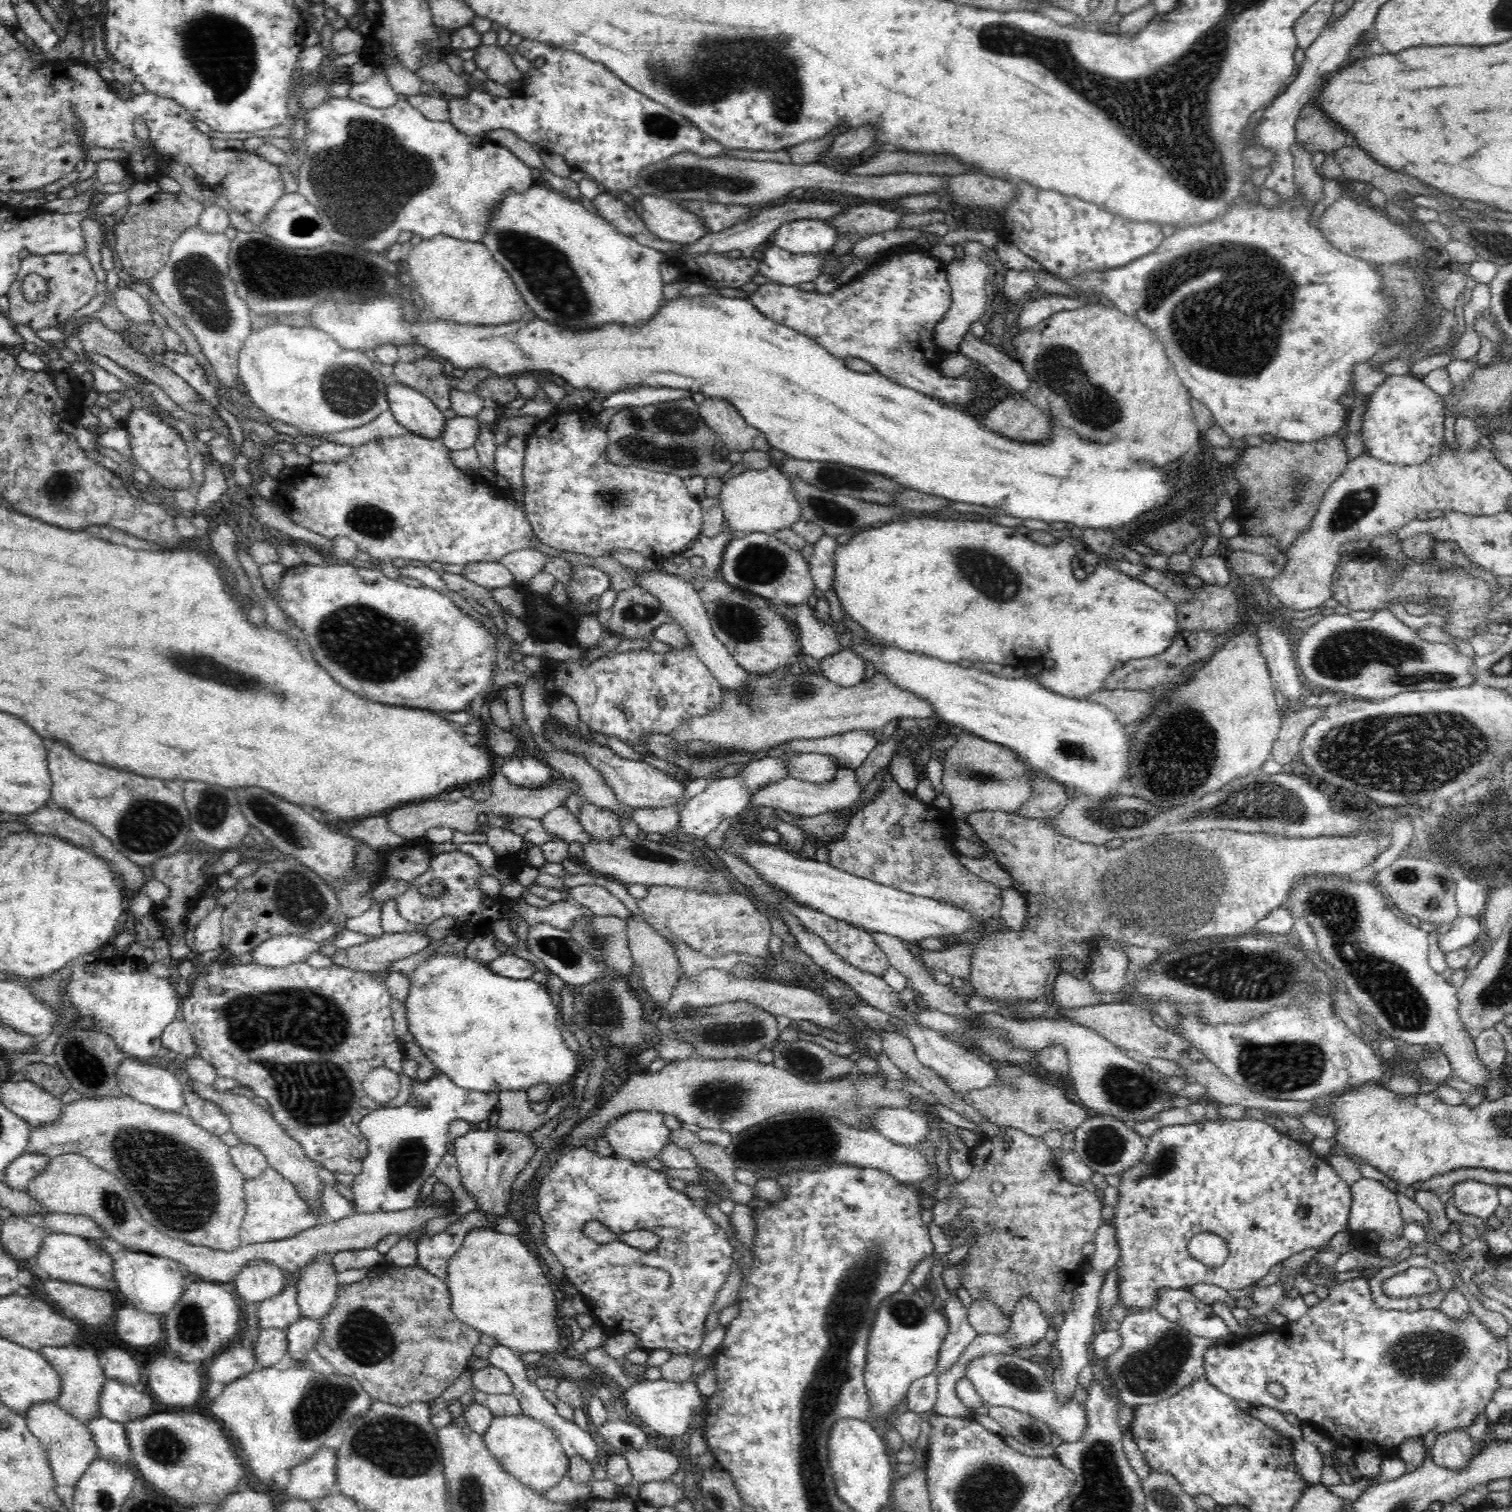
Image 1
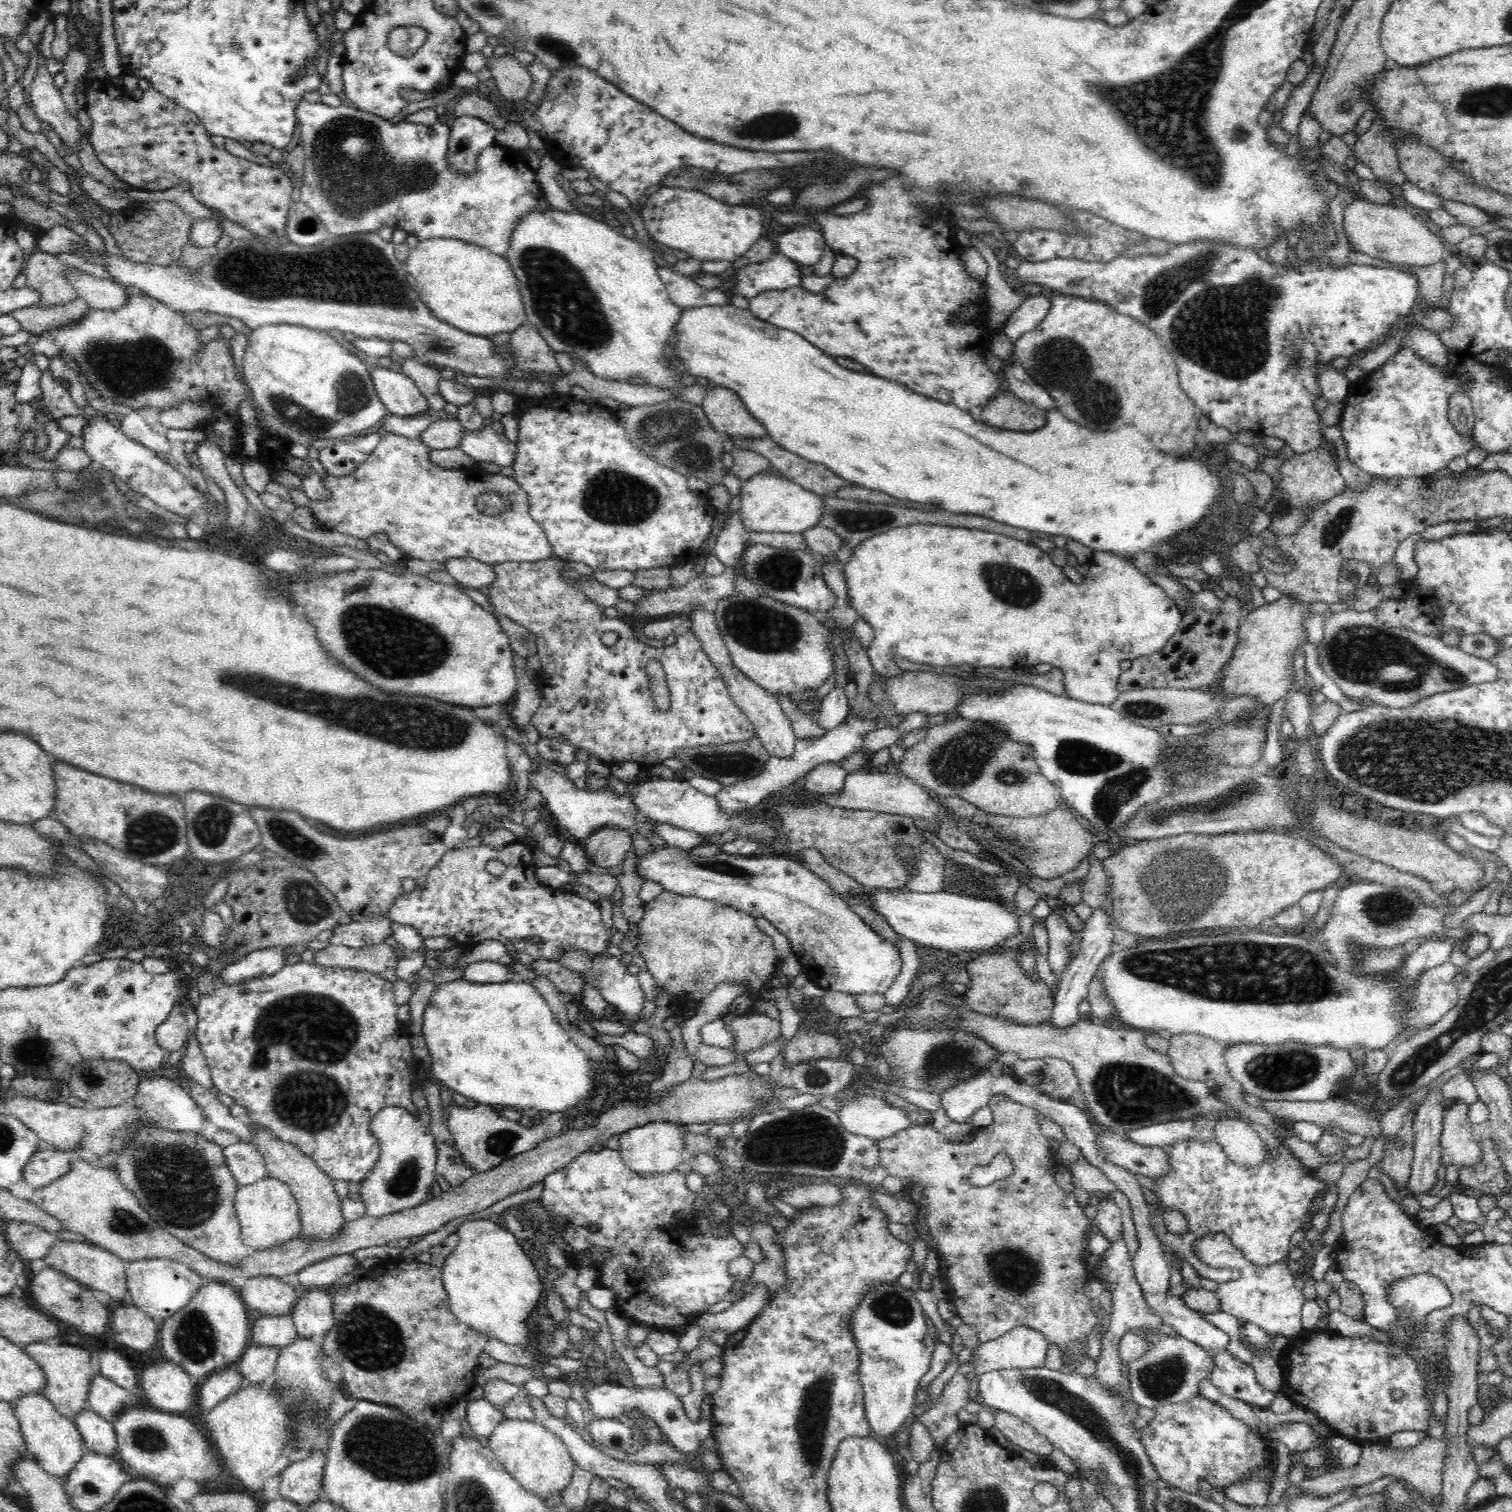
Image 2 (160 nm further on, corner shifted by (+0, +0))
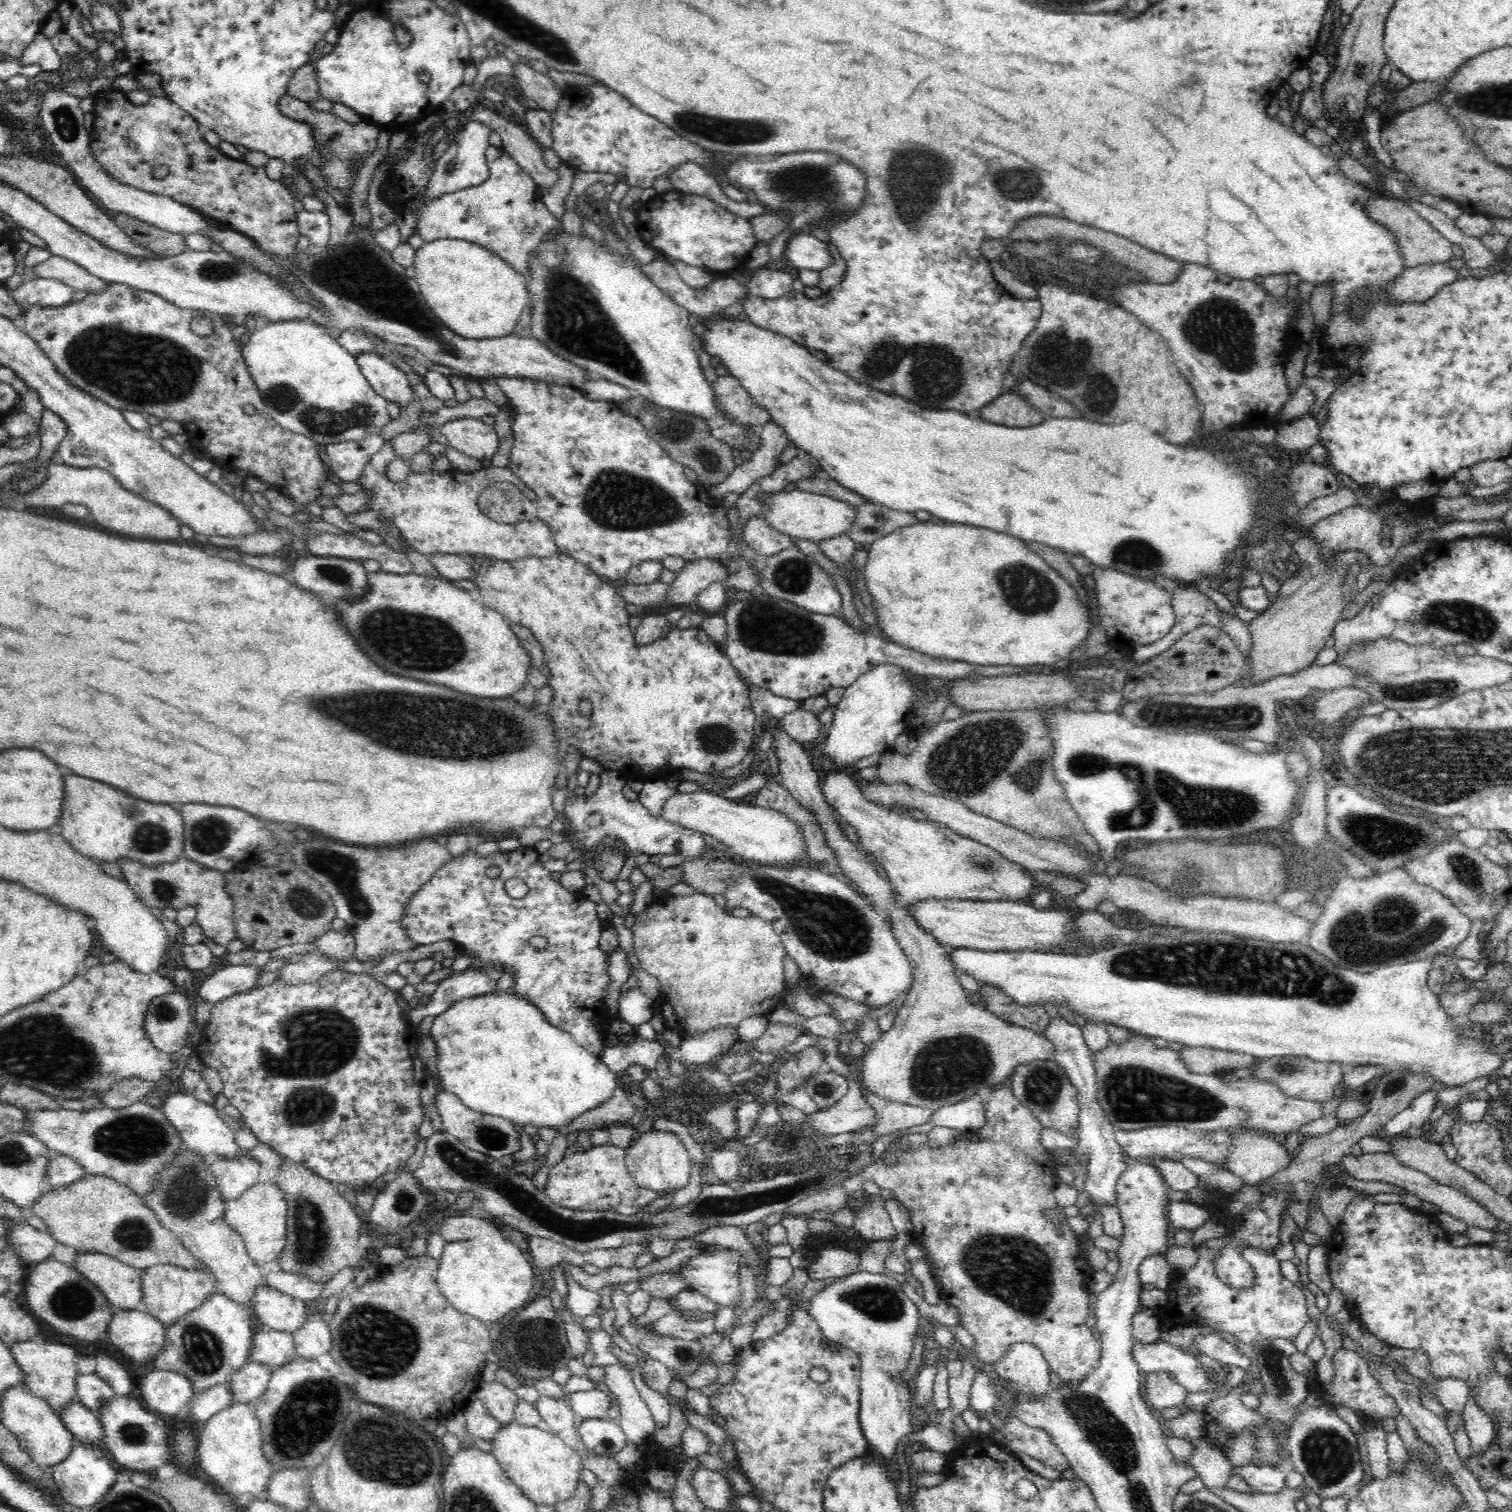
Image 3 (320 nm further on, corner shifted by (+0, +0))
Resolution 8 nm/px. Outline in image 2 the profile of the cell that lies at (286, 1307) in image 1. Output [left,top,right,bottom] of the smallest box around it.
[250,1314,298,1350]

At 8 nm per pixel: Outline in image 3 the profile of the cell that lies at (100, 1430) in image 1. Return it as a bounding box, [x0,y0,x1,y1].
[58,1400,103,1446]

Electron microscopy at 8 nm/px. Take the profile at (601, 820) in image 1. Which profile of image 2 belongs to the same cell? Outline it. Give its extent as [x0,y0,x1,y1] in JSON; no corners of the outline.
[582,826,632,868]

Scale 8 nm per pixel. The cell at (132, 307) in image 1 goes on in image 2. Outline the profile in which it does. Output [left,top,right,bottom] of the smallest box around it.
[66,268,128,310]

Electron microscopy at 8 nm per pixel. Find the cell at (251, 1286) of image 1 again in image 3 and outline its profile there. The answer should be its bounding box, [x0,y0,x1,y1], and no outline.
[252,1285,311,1334]

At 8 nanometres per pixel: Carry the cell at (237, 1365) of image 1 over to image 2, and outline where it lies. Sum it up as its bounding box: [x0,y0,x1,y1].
[199,1364,245,1413]

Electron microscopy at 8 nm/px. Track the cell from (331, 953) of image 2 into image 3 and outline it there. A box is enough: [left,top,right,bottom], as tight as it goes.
[277,952,339,984]

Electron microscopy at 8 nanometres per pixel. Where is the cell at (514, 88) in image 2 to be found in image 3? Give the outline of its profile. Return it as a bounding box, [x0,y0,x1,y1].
[511,62,563,114]

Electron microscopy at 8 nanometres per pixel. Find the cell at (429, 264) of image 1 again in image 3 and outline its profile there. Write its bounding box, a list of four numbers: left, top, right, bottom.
[415,238,529,340]

